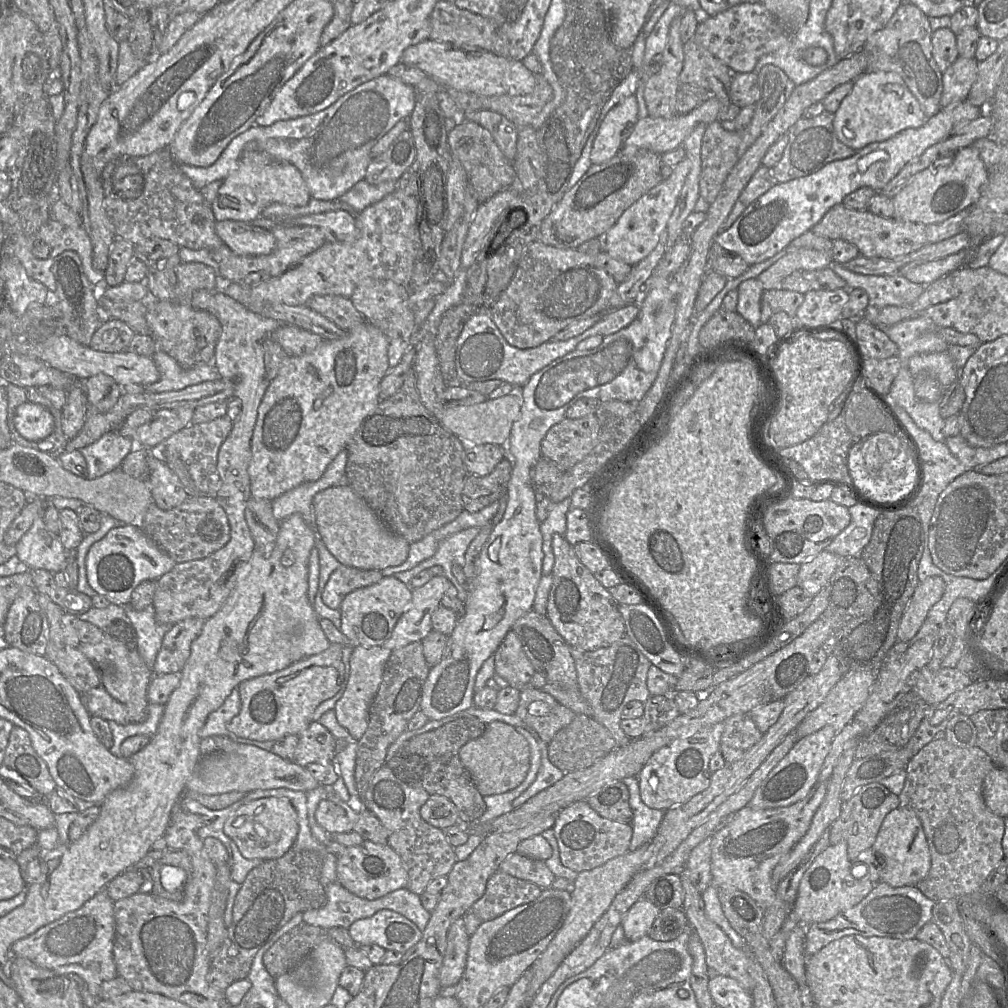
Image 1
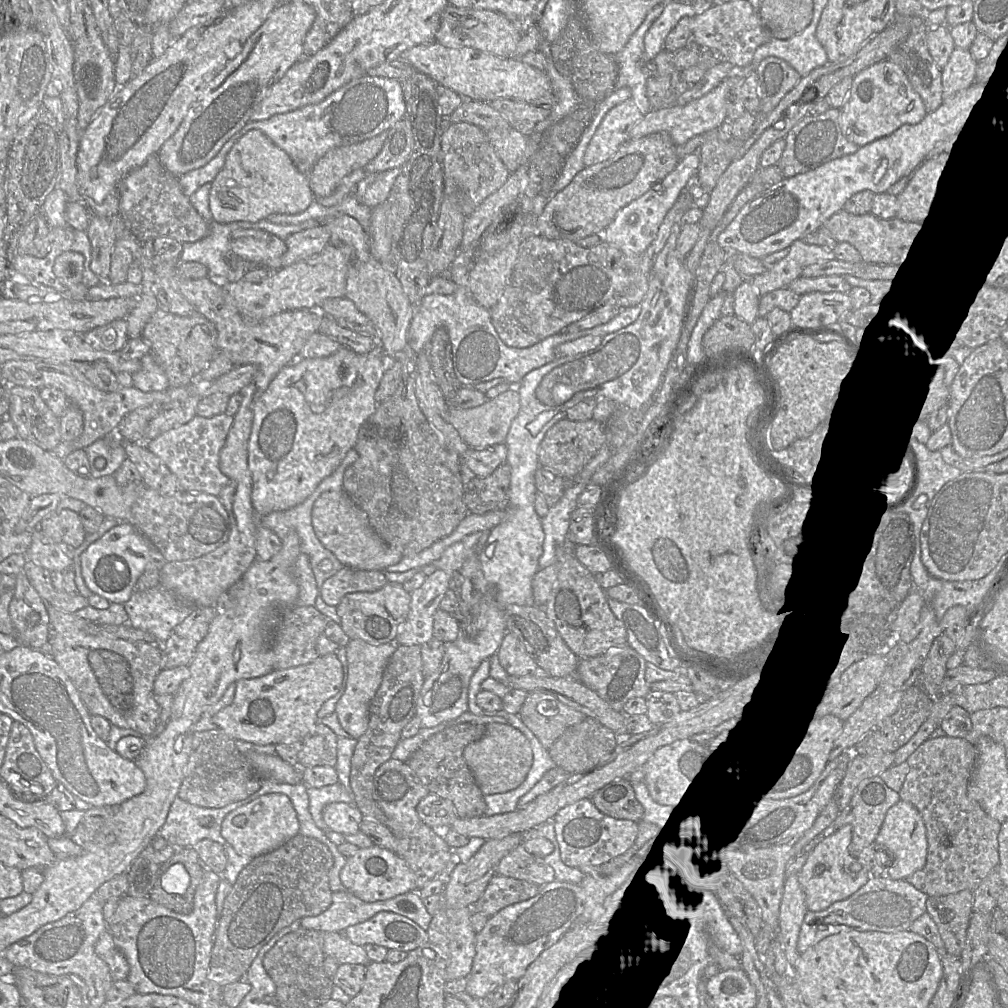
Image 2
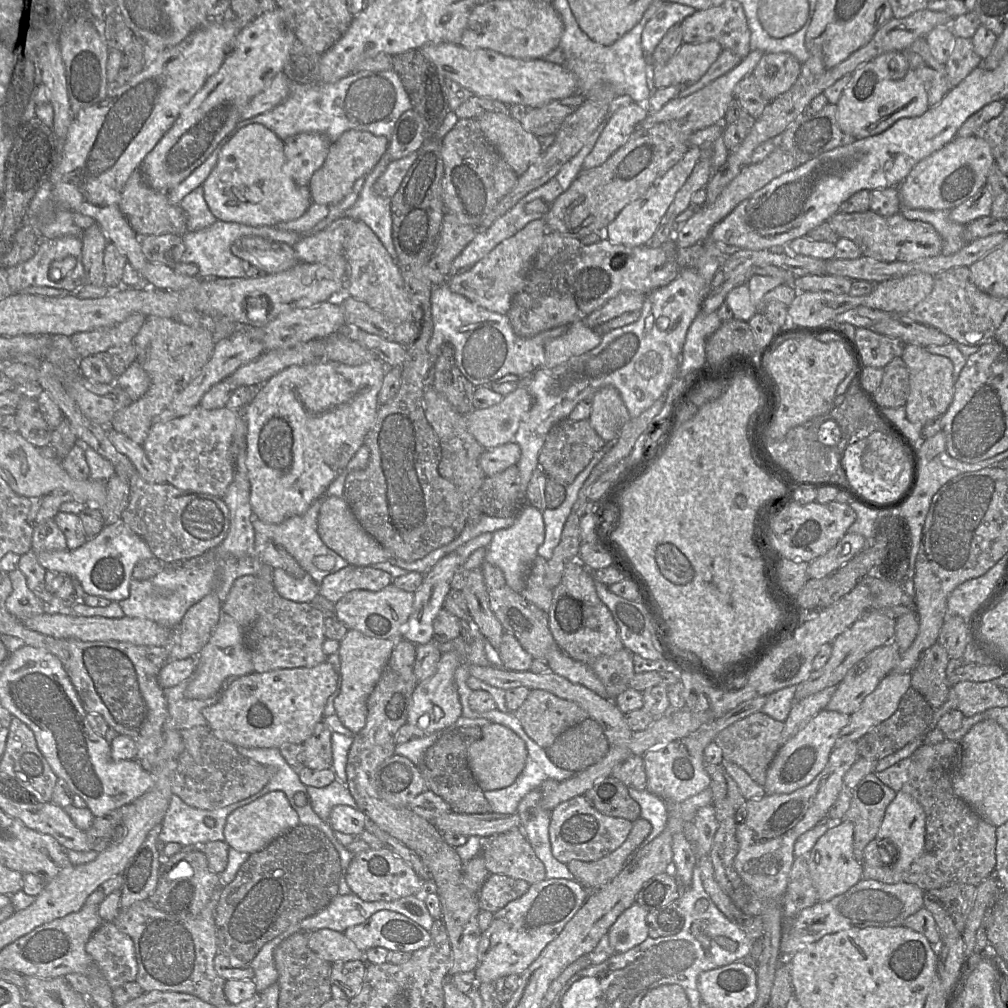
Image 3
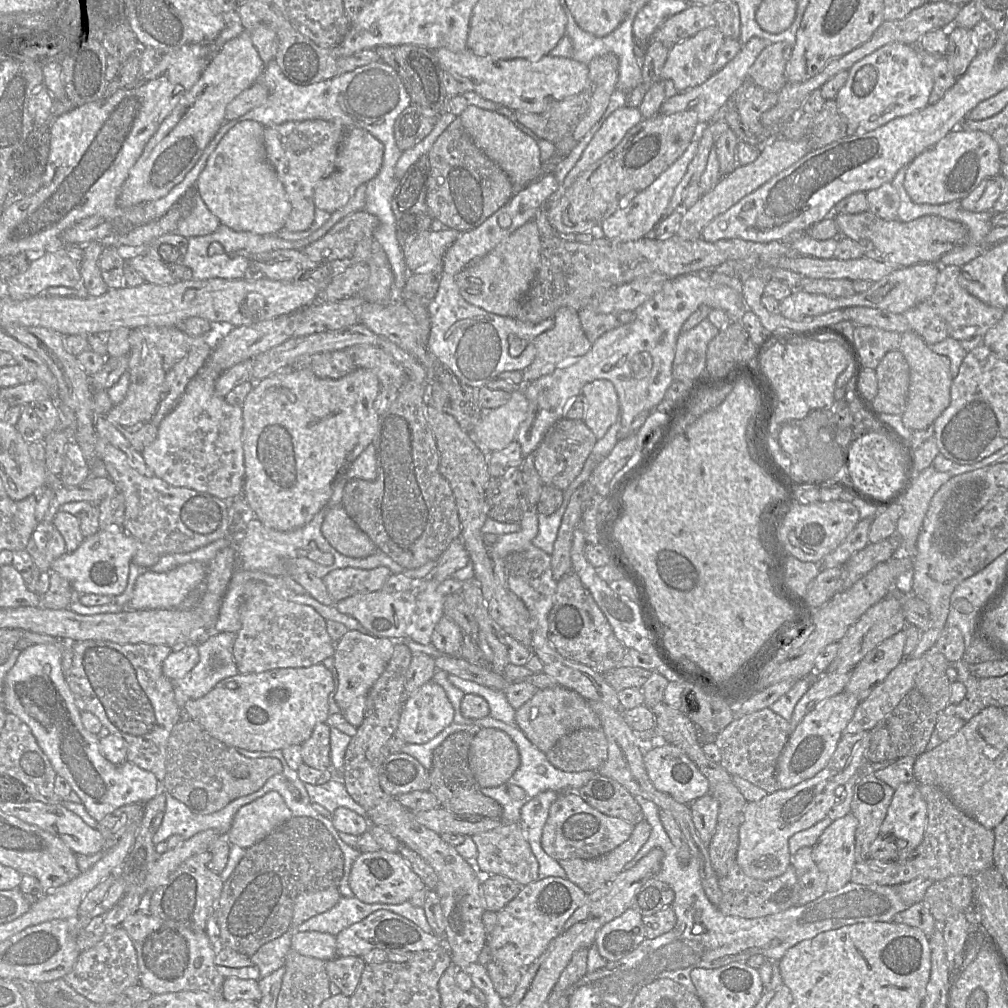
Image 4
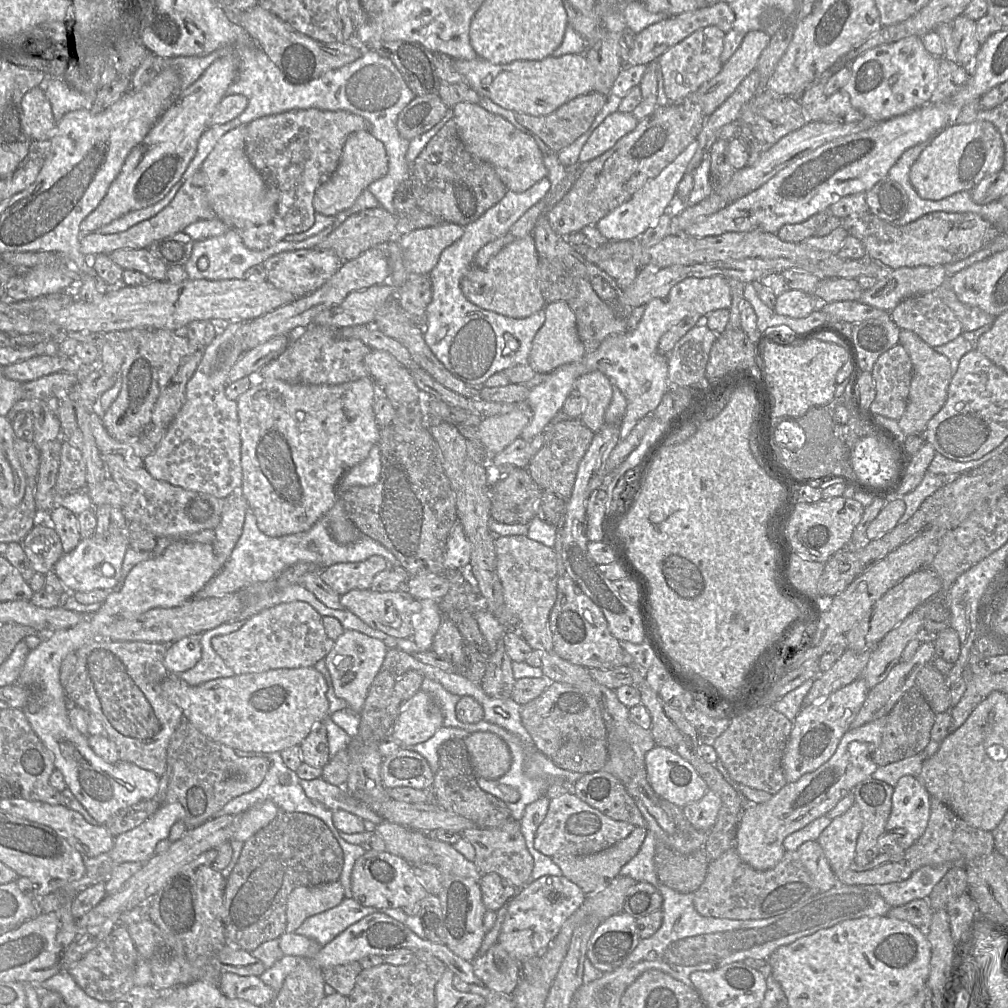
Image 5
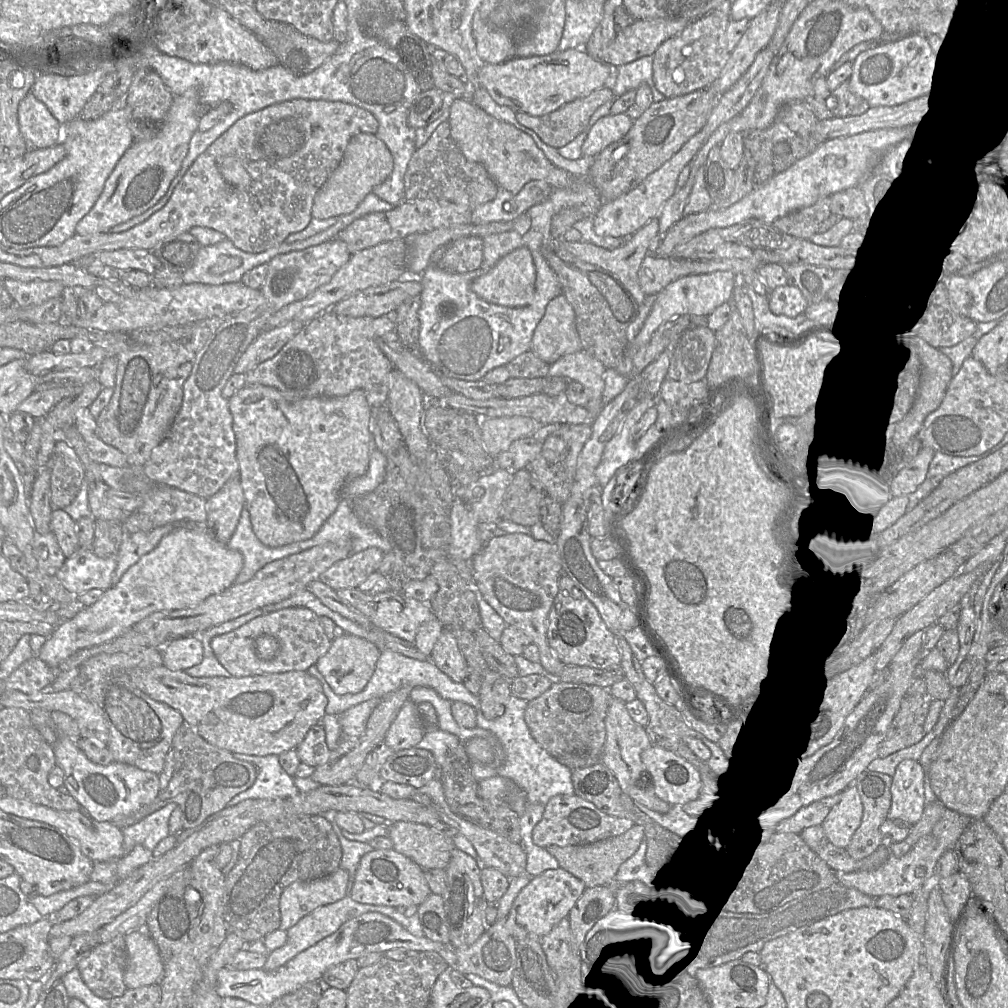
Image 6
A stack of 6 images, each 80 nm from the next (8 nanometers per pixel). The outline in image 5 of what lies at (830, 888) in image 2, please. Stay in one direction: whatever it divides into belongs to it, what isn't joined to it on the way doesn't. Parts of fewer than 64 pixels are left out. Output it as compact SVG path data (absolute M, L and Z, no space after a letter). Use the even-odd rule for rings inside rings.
M854 803L843 815L832 819L817 839L836 877L855 862L856 843L862 825L860 808Z

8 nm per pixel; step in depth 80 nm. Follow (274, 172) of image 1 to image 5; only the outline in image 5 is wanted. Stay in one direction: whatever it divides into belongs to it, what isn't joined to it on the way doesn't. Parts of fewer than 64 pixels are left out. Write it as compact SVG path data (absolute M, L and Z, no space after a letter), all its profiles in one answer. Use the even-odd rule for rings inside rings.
M245 126L227 132L218 141L201 166L207 199L216 217L228 228L242 230L268 223L275 213L275 191L267 189L262 175L255 169L245 151Z

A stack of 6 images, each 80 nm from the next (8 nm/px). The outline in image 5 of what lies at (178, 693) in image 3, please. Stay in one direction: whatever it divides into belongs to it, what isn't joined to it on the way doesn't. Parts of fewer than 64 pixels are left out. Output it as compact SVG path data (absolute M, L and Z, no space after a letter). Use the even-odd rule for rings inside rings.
M245 620L231 621L203 632L199 636L201 659L193 668L179 676L191 686L200 685L217 678L234 676L234 671L225 664L223 659L212 648L211 640L215 636L223 636L235 632L244 622Z

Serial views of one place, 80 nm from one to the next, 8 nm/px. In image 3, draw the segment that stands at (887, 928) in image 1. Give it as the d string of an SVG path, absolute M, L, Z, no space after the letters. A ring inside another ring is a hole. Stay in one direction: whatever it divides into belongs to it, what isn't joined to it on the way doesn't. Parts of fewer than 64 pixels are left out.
M861 879L845 893L825 902L818 901L803 909L792 921L784 922L782 917L780 955L793 955L826 934L852 927L903 926L907 917L924 907L924 894L925 891L915 884L905 882L886 884L872 879Z

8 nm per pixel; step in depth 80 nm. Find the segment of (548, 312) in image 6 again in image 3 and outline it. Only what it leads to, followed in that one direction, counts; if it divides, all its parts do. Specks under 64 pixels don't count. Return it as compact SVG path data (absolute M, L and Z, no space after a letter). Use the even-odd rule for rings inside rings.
M584 320L576 321L567 326L567 330L559 337L545 344L545 357L540 368L552 369L566 363L570 358L580 356L599 345L602 334L590 328Z

